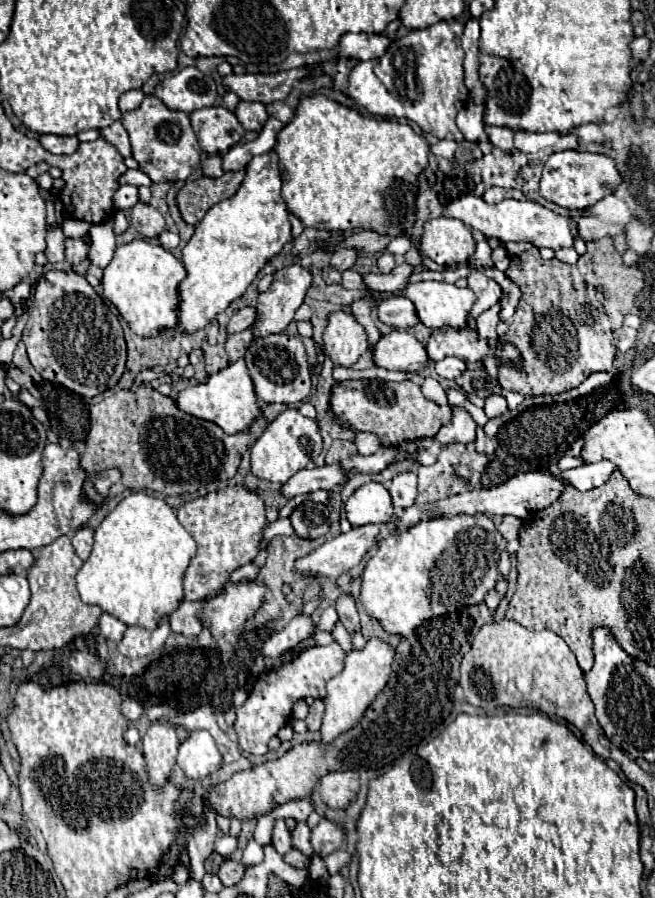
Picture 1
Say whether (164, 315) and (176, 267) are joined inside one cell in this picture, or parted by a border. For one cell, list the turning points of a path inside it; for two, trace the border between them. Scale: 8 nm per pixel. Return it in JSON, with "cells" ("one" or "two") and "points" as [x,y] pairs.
{"cells":"one","points":[[161,280]]}

